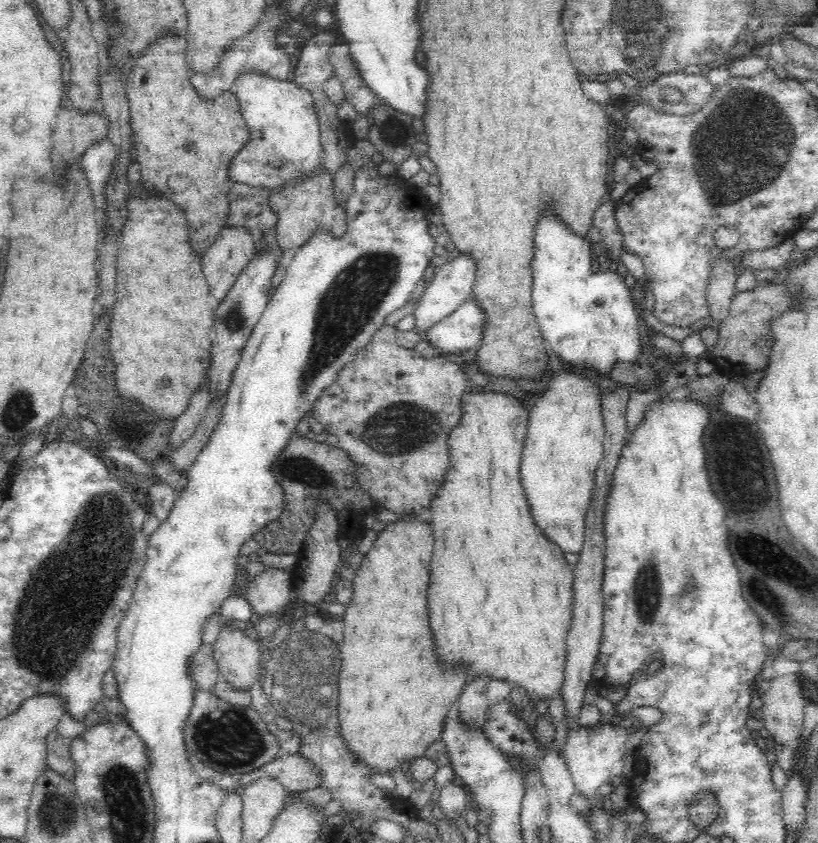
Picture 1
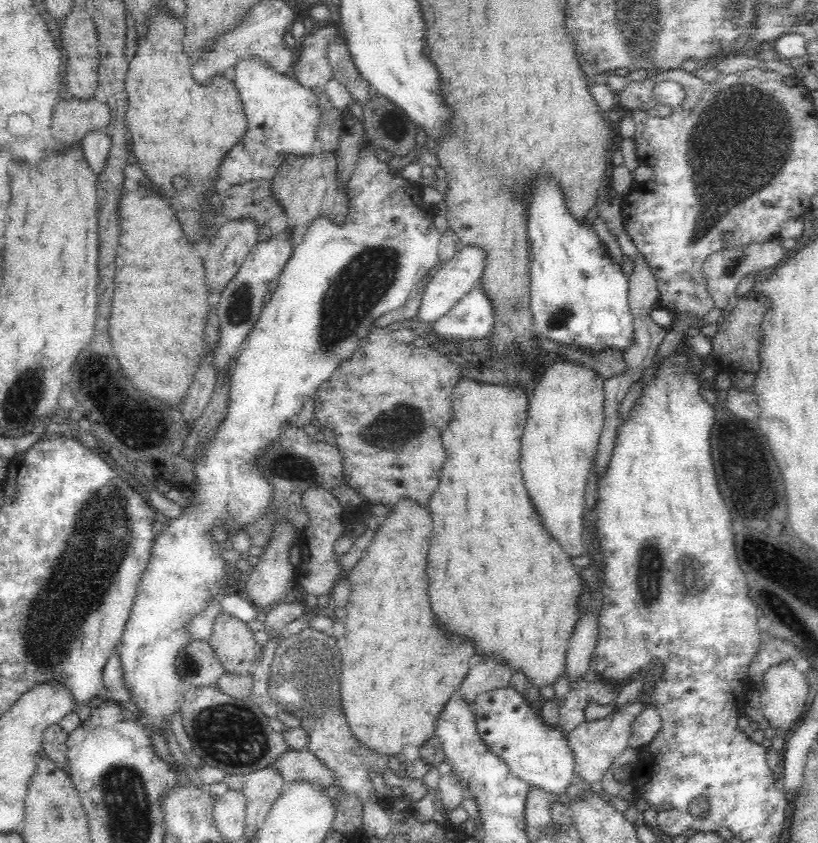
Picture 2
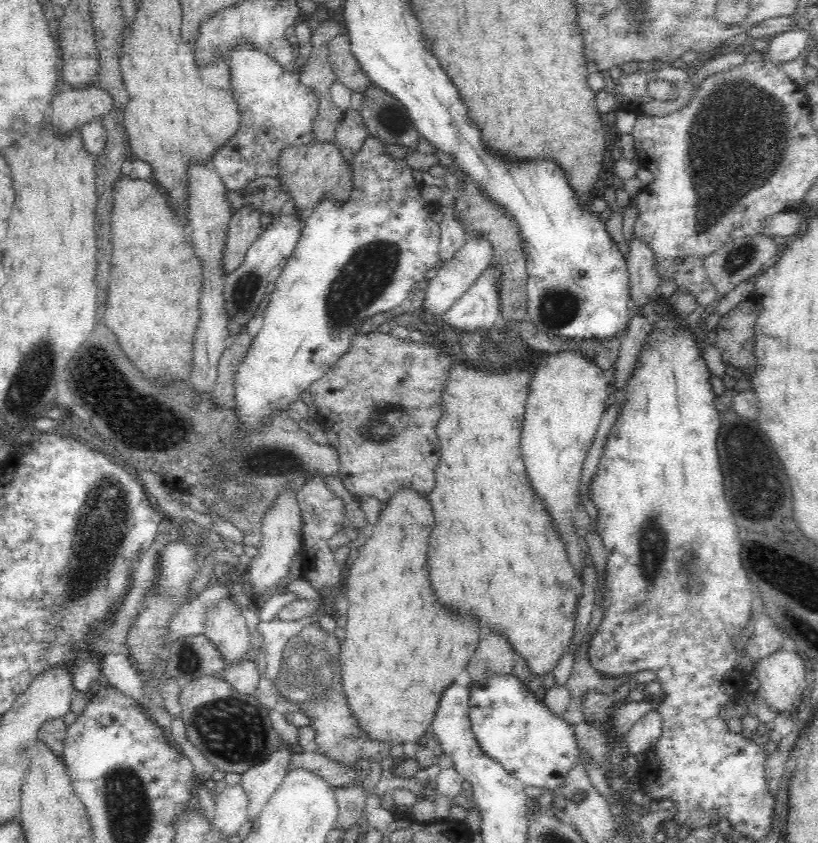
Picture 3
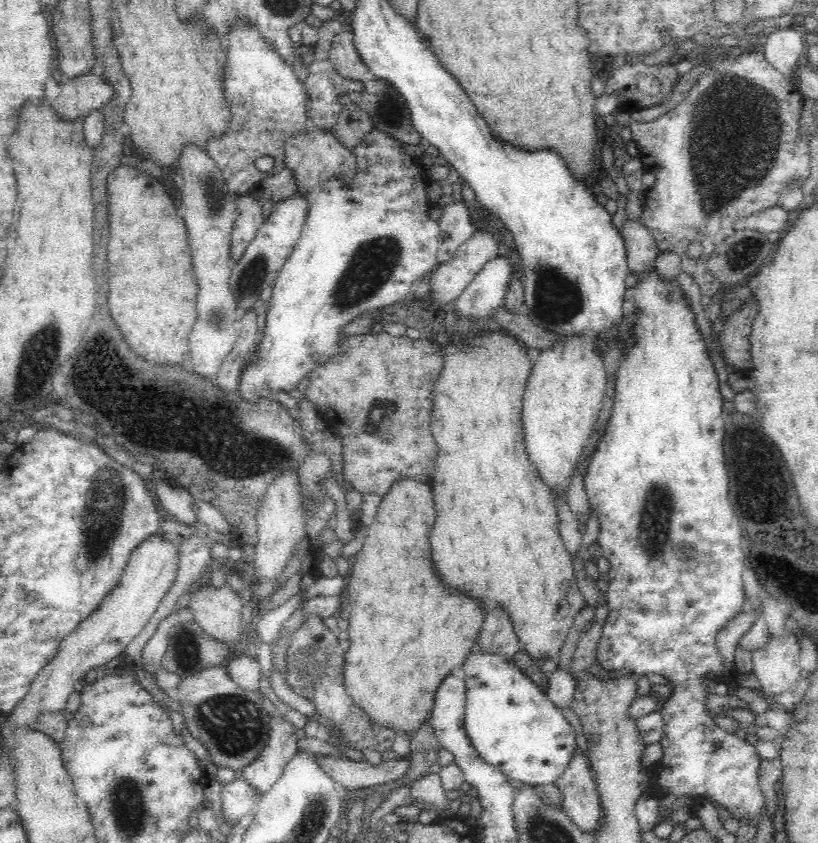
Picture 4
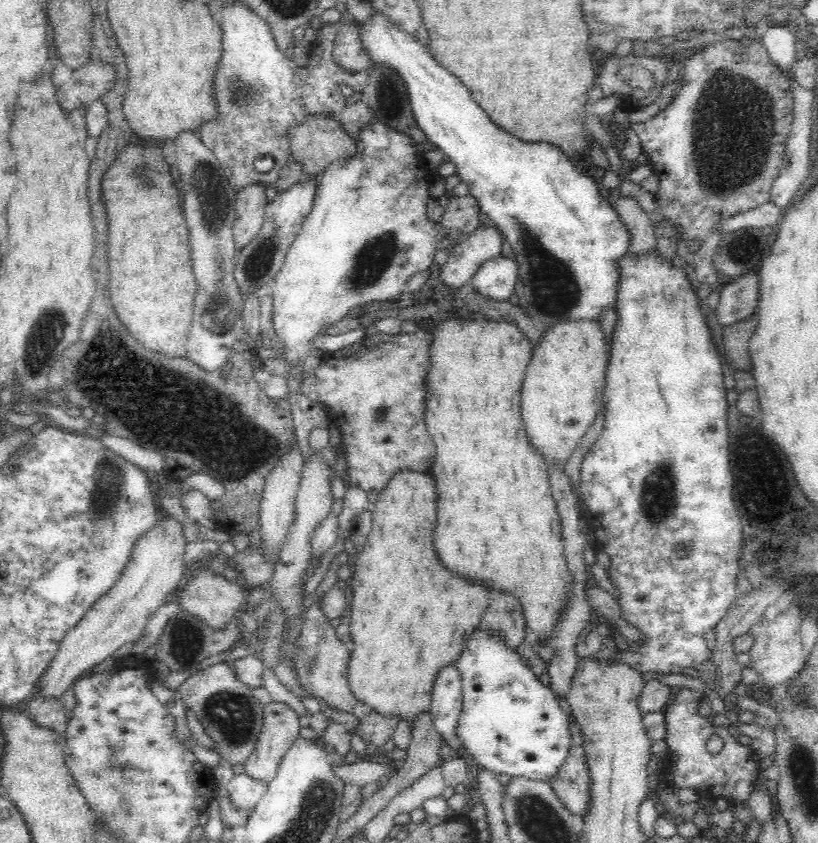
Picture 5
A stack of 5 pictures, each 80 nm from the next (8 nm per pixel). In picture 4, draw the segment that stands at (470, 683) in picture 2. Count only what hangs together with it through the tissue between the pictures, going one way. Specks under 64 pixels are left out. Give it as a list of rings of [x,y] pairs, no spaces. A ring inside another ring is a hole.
[[[494,608],[486,614],[477,646],[481,654],[494,654],[502,656],[507,662],[514,662],[514,656],[520,650],[520,641],[506,611]]]

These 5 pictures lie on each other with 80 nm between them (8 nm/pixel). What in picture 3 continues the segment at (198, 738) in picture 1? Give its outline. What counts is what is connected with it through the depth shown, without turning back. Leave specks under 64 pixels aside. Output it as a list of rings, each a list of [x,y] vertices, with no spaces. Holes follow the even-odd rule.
[[[218,674],[190,682],[180,690],[179,702],[187,740],[222,772],[242,774],[268,758],[278,747],[285,749],[288,743],[274,731],[268,710],[256,700],[254,694],[240,695]]]

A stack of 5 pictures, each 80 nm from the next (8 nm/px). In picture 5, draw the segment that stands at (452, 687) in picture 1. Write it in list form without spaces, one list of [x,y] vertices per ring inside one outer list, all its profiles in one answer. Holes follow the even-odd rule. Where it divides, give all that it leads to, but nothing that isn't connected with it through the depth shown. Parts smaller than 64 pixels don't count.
[[[402,469],[392,475],[387,482],[386,488],[379,493],[379,499],[375,502],[373,510],[369,513],[370,536],[368,542],[364,546],[364,550],[354,551],[351,560],[351,576],[348,581],[348,589],[352,593],[351,616],[346,620],[349,624],[349,634],[354,642],[354,650],[351,651],[348,666],[348,683],[351,694],[363,704],[368,704],[370,709],[380,713],[381,716],[396,716],[399,721],[410,721],[412,726],[416,722],[419,714],[429,712],[432,702],[432,690],[436,676],[442,668],[455,665],[460,656],[462,656],[464,645],[469,636],[479,628],[482,615],[490,604],[490,590],[486,590],[484,586],[464,582],[462,578],[454,576],[452,572],[448,572],[442,562],[438,560],[434,548],[432,548],[432,532],[434,532],[434,522],[436,522],[436,488],[434,488],[434,477],[430,472],[412,471],[410,469]]]

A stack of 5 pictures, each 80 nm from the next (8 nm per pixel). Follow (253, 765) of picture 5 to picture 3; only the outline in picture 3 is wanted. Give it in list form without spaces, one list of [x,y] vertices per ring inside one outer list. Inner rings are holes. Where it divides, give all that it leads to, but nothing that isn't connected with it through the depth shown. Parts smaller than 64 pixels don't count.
[[[278,747],[271,755],[242,773],[241,785],[248,796],[247,820],[251,826],[287,775],[290,750]]]

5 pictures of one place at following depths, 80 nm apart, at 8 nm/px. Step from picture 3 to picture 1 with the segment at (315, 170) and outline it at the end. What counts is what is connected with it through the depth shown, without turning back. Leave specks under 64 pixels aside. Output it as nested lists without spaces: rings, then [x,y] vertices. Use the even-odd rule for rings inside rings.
[[[322,166],[318,174],[271,192],[269,206],[277,217],[275,248],[283,253],[298,252],[316,231],[328,231],[333,238],[342,238],[347,230],[347,212],[339,206],[335,197],[333,176]]]

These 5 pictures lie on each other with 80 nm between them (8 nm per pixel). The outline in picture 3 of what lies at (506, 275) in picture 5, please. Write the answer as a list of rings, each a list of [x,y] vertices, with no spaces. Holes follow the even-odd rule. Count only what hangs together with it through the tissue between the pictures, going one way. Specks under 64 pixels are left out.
[[[489,266],[480,275],[480,278],[475,283],[472,283],[472,286],[441,316],[440,321],[448,325],[452,330],[460,330],[464,333],[488,332],[500,320],[498,287],[496,287],[498,276],[500,276],[500,271]]]

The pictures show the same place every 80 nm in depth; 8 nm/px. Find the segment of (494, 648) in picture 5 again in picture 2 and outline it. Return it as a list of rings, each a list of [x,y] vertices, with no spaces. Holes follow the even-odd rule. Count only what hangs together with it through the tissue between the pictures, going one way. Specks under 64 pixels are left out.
[[[508,686],[504,690],[480,694],[473,711],[480,737],[484,739],[486,746],[508,765],[512,774],[529,785],[542,788],[546,794],[567,794],[574,778],[574,753],[568,747],[567,736],[558,726],[547,726],[518,690]]]

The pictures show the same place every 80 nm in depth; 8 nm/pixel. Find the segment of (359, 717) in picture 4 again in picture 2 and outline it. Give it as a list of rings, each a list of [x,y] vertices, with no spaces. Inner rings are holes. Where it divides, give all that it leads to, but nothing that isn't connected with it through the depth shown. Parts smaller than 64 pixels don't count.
[[[306,626],[292,637],[286,636],[275,650],[268,682],[270,699],[280,710],[286,710],[300,722],[306,731],[306,747],[325,767],[332,771],[333,787],[358,799],[360,806],[377,800],[376,791],[370,782],[370,771],[388,770],[388,757],[378,755],[364,745],[356,744],[342,711],[339,692],[341,676],[341,642],[334,636]]]

